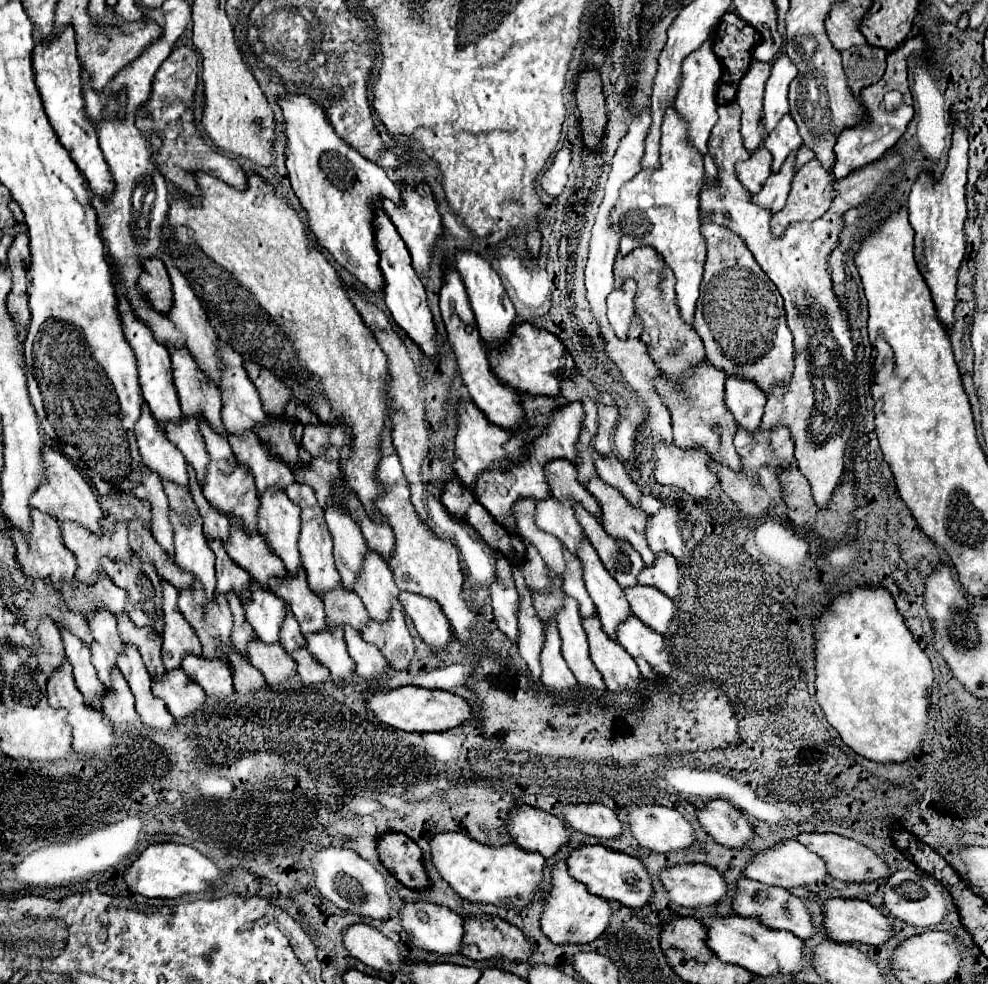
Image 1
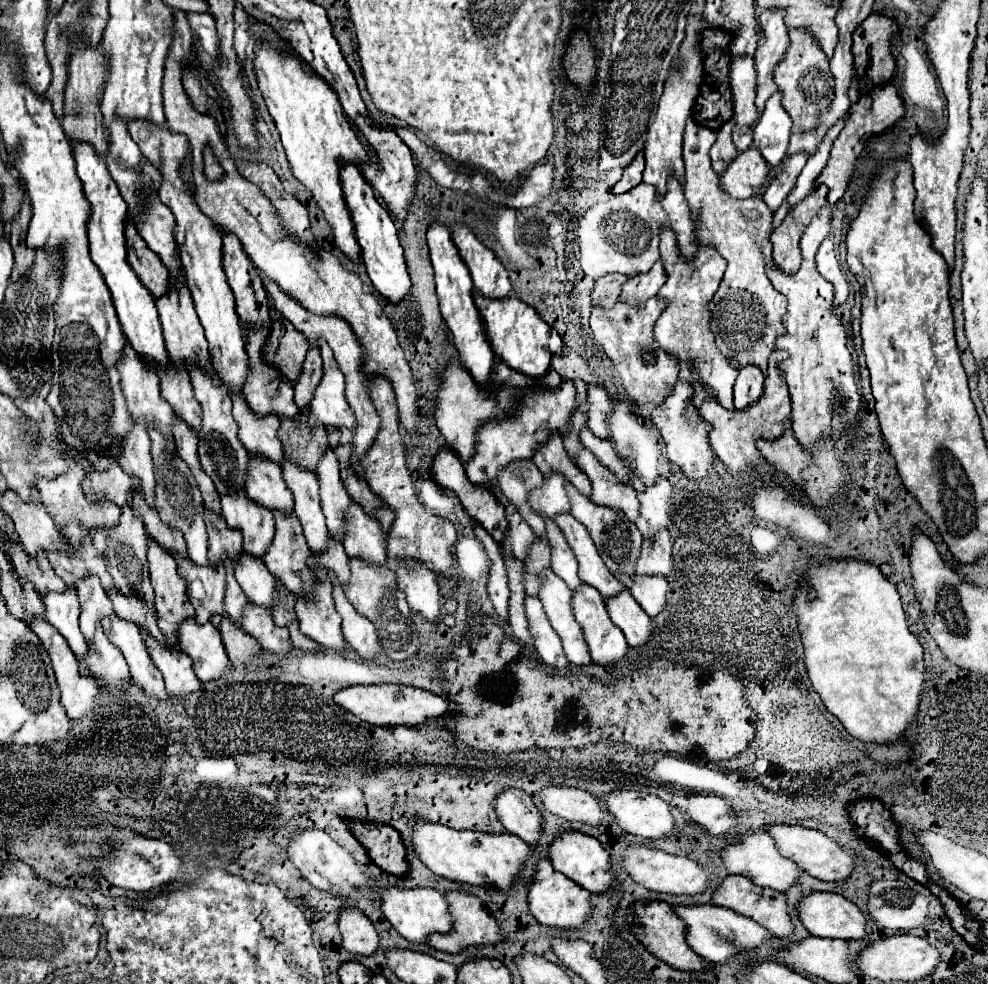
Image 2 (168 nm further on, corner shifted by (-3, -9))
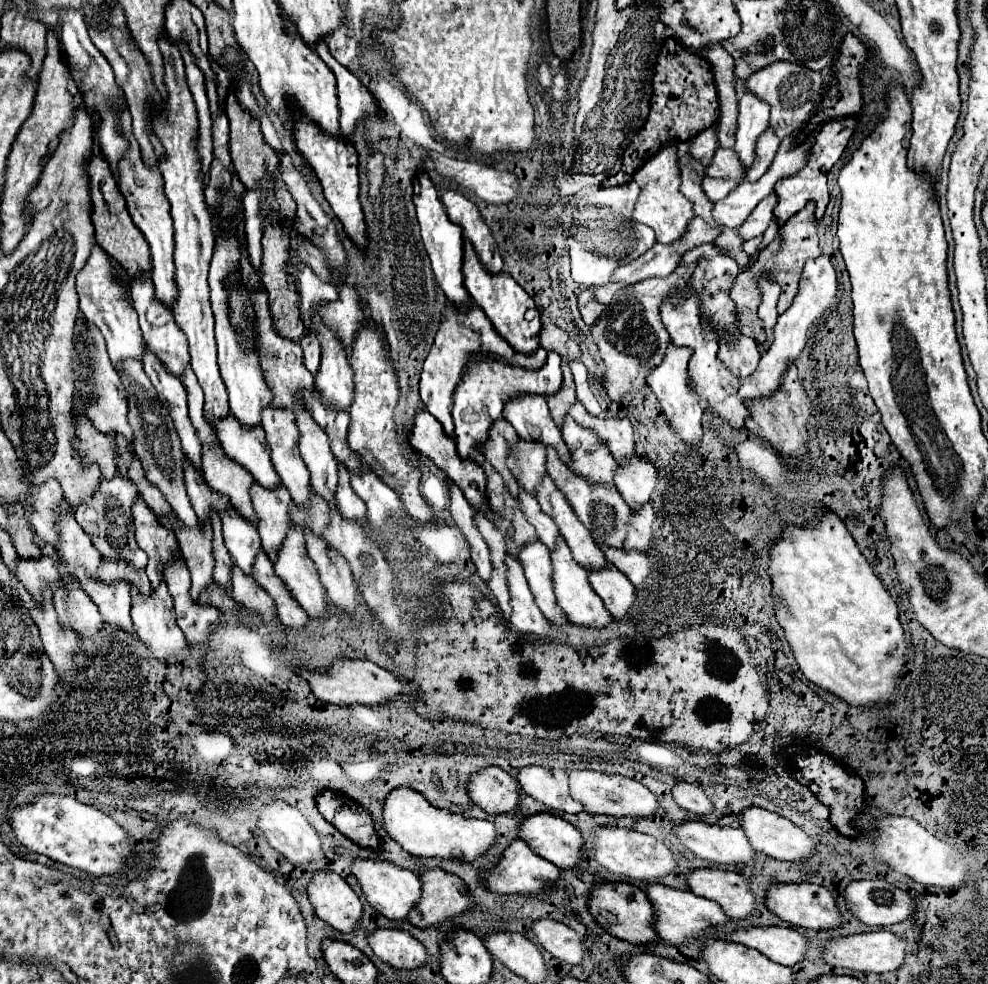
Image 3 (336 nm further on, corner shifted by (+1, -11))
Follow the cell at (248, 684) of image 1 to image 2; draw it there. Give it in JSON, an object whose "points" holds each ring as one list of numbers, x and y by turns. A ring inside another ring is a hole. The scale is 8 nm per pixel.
{"points":[[226,615,220,617,220,633,222,633,222,641,230,657,230,663,234,667,242,669,252,655,260,653,260,643,252,635,244,633,244,629,236,625,236,621,230,621,230,617]]}

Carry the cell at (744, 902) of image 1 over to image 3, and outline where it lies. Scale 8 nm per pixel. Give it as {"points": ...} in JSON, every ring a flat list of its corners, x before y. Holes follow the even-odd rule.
{"points":[[698,869,688,875,690,891,716,901,730,919,746,919,756,911,756,899,748,881,738,871]]}

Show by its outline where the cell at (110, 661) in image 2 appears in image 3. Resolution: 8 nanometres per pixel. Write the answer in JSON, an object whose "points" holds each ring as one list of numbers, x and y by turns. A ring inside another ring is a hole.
{"points":[[68,581,64,591,54,589,54,607,60,625,70,627,82,637,96,637,96,633,102,629,102,617,98,609,74,581]]}

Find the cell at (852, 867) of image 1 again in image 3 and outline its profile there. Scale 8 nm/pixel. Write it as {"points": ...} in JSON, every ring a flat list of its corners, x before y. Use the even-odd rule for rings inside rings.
{"points":[[748,807,740,815,740,823,742,823,742,829,744,829,750,845,758,853,764,853,772,859,800,861,800,859,810,859,816,853,816,841,804,829,800,829,792,821,788,821,788,819,784,819,784,817,780,817,772,811,766,811,766,809,760,809,760,807]]}

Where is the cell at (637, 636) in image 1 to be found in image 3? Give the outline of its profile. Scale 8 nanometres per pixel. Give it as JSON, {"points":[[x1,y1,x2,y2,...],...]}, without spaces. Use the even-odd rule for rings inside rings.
{"points":[[610,563,600,571,590,571,588,579,596,595,604,601,604,607,612,613,612,617,616,621,626,619,634,605,632,583]]}

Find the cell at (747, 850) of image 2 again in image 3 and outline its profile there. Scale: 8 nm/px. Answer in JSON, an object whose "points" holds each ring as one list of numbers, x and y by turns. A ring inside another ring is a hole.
{"points":[[686,821,676,829,678,839,688,847,696,857,710,863,726,865,744,865,756,861,756,851,748,843,744,829,706,825,700,821]]}

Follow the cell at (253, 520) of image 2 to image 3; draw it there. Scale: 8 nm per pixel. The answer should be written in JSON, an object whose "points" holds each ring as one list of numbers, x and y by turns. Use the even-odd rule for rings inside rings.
{"points":[[190,365,188,369,184,371,184,387,188,391,188,409,190,409,190,419,192,419,192,425,202,441,202,471,204,471,204,479,208,483,208,487,214,491,214,493,220,493,220,495,226,495,232,503,232,507,246,519,250,521,252,525,258,525,258,515,252,507,252,497,250,497,250,487,254,483,252,475,248,475,248,471,244,471,244,467,240,467,238,463,234,463,232,459,228,459,216,439,216,435,212,435,212,427,206,423,204,419,204,413,202,413,202,405,204,405,204,395,202,395,202,389,196,381,196,375,192,373]]}

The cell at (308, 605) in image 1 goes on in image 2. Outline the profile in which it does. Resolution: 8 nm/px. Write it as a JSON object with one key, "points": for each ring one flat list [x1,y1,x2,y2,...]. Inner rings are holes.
{"points":[[274,511,274,521,276,521,276,533,274,541,268,547,268,553,264,555,264,563,268,565,270,573,282,581,294,595,308,595,312,591,312,573,308,569,308,557,310,549,302,533,302,525,294,513,280,513]]}

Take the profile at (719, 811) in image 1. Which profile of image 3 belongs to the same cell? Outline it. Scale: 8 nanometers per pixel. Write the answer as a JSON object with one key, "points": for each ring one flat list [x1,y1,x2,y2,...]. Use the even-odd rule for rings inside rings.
{"points":[[676,781,676,787,672,789,674,801,696,815,708,815,714,811,712,801,708,799,706,791,700,785,692,785,692,783,684,783,684,781]]}

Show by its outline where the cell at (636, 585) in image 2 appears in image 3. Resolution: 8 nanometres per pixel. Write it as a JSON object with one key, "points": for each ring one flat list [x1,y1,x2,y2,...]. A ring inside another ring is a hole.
{"points":[[600,547,602,553,606,555,608,563,612,563,618,571,622,571,632,585,640,591,646,585,646,579,650,577,650,561,642,553,634,551,618,551,612,547]]}

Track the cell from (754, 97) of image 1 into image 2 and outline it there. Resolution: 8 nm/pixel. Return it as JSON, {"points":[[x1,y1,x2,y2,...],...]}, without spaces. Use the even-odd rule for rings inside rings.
{"points":[[750,55,732,57,730,61,730,89,734,103,734,129,732,139,738,151,752,145,752,131,756,123,756,69]]}

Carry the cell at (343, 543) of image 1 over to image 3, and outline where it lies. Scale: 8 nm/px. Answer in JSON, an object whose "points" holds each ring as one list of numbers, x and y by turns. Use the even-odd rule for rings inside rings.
{"points":[[298,411,296,423,300,429,300,455,310,471,310,487,326,503,334,501,338,487,338,465,330,451,326,433,316,425,310,411]]}

